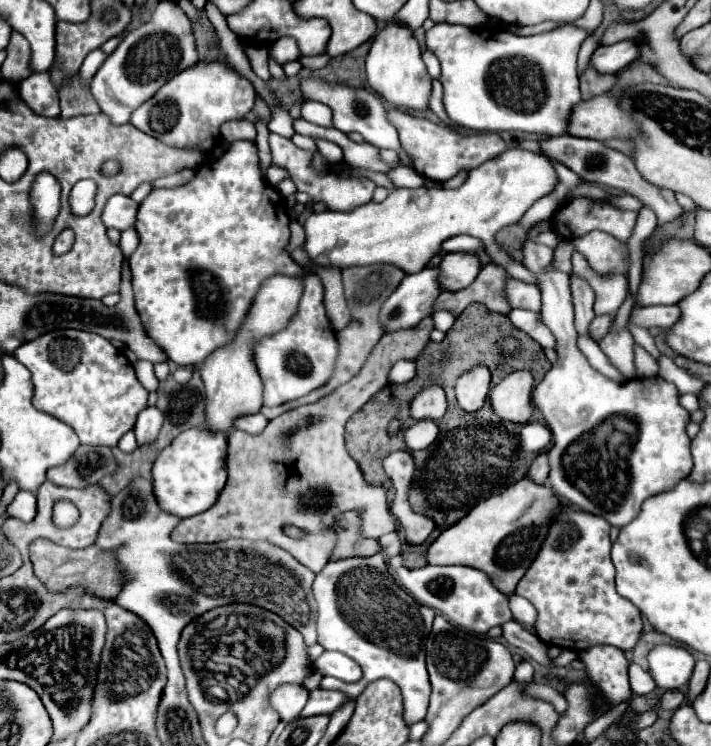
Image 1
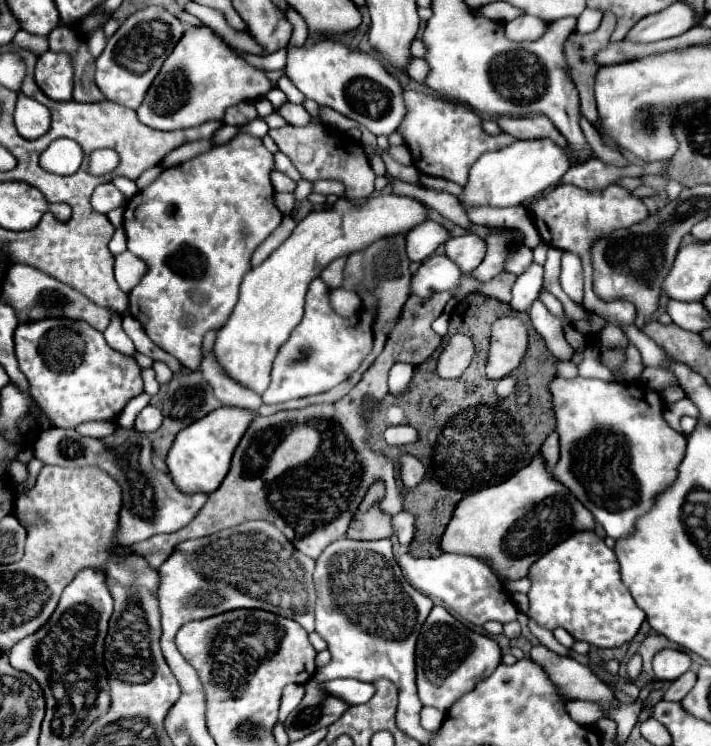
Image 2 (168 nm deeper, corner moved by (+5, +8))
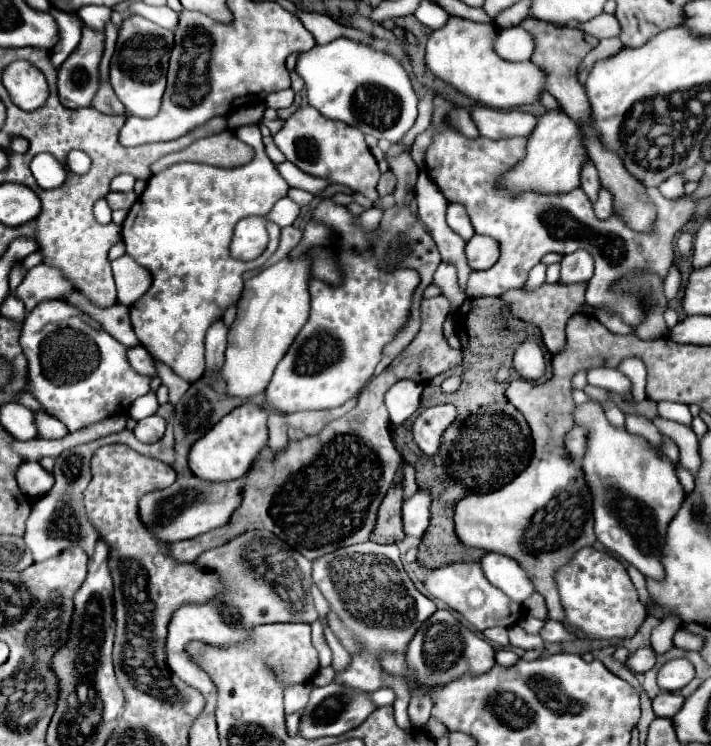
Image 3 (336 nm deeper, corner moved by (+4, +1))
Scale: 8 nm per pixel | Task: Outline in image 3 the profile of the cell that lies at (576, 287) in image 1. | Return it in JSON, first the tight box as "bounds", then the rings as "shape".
{"bounds":[562,250,594,282],"shape":[[[586,250],[566,254],[562,260],[562,282],[588,282],[594,272],[594,258]]]}

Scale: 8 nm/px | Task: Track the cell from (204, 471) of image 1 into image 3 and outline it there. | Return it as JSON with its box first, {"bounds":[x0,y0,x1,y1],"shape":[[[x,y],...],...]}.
{"bounds":[190,404,268,482],"shape":[[[244,404],[234,408],[218,426],[214,426],[210,432],[200,438],[192,450],[190,450],[190,468],[198,478],[206,478],[210,482],[222,482],[222,480],[234,480],[244,476],[256,458],[262,454],[262,450],[268,446],[268,412],[254,404]]]}

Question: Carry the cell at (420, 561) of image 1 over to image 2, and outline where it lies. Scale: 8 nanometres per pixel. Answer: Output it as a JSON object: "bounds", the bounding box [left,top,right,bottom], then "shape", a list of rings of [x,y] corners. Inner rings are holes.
{"bounds":[365,295,555,557],"shape":[[[469,295],[467,297],[467,303],[463,305],[457,305],[455,315],[467,315],[467,327],[463,327],[463,323],[457,321],[457,327],[455,331],[465,331],[465,335],[469,335],[475,343],[475,357],[471,361],[471,365],[465,369],[465,373],[459,377],[459,379],[441,379],[436,371],[437,361],[443,347],[440,346],[425,363],[417,365],[415,367],[415,373],[413,373],[413,379],[409,383],[409,387],[399,395],[399,397],[393,397],[391,393],[379,401],[377,405],[371,403],[369,405],[369,413],[365,415],[369,419],[367,423],[367,431],[369,431],[369,447],[375,451],[375,453],[381,453],[395,462],[398,461],[400,453],[411,453],[415,455],[425,467],[427,467],[427,473],[423,477],[423,481],[409,493],[404,494],[403,509],[410,513],[413,513],[415,517],[415,539],[411,541],[409,545],[409,553],[413,557],[437,557],[441,551],[439,551],[439,537],[443,535],[453,511],[455,511],[455,505],[479,491],[479,489],[485,489],[489,487],[489,481],[491,485],[497,485],[505,479],[509,479],[511,475],[515,475],[519,469],[523,469],[527,463],[531,463],[531,459],[537,455],[541,443],[547,439],[547,435],[555,429],[555,419],[553,419],[553,405],[551,405],[551,399],[549,399],[549,379],[555,375],[555,357],[549,355],[549,349],[541,343],[541,337],[537,335],[537,331],[533,331],[531,323],[529,323],[529,317],[527,315],[521,315],[527,329],[529,329],[529,347],[527,347],[527,355],[521,363],[521,375],[519,379],[527,381],[529,389],[533,389],[535,385],[535,391],[531,393],[531,401],[523,407],[515,405],[515,401],[511,399],[505,399],[505,397],[499,397],[495,387],[497,387],[497,381],[491,381],[485,377],[485,363],[487,363],[487,351],[489,351],[489,333],[491,333],[491,325],[493,321],[497,321],[499,317],[507,317],[507,315],[517,315],[509,309],[509,305],[505,305],[493,297],[485,297],[485,295]],[[473,377],[479,377],[479,385],[477,385],[477,393],[475,395],[467,395],[465,393],[465,383],[471,381]],[[439,397],[441,403],[439,407],[433,407],[431,405],[431,399]],[[398,424],[410,424],[413,427],[419,429],[419,441],[413,443],[413,445],[407,445],[407,447],[389,447],[383,439],[383,431],[390,426]]]}

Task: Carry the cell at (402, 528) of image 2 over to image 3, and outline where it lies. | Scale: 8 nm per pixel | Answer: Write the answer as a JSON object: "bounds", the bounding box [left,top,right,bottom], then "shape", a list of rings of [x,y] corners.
{"bounds":[402,490,432,538],"shape":[[[416,490],[408,500],[404,500],[402,520],[408,536],[422,538],[430,520],[430,504],[432,504],[430,490]]]}

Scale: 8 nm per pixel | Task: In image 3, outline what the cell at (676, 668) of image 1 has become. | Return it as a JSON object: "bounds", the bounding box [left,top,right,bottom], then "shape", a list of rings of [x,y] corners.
{"bounds":[658,660,694,692],"shape":[[[670,660],[658,672],[658,686],[668,692],[682,690],[694,678],[694,666],[688,660]]]}

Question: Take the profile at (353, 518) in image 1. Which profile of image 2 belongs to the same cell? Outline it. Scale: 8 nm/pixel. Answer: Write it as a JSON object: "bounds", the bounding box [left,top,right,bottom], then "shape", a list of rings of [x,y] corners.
{"bounds":[345,481,393,541],"shape":[[[377,481],[367,489],[365,499],[357,507],[353,521],[345,533],[347,539],[357,539],[357,541],[373,541],[373,539],[385,539],[393,535],[391,529],[391,517],[383,515],[379,511],[379,501],[383,497],[383,483]]]}

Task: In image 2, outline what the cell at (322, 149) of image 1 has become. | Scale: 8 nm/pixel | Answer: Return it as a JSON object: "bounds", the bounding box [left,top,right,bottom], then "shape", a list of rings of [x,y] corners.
{"bounds":[279,103,313,127],"shape":[[[285,103],[279,109],[279,115],[283,115],[291,125],[299,125],[299,127],[305,127],[313,121],[313,117],[305,111],[303,105],[293,105],[293,103]]]}

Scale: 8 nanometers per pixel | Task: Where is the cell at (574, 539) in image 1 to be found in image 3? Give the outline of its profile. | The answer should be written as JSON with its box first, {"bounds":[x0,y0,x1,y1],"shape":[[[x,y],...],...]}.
{"bounds":[556,548,646,638],"shape":[[[582,548],[568,566],[558,570],[556,584],[568,624],[580,628],[588,638],[632,638],[646,618],[622,562],[594,548]]]}

